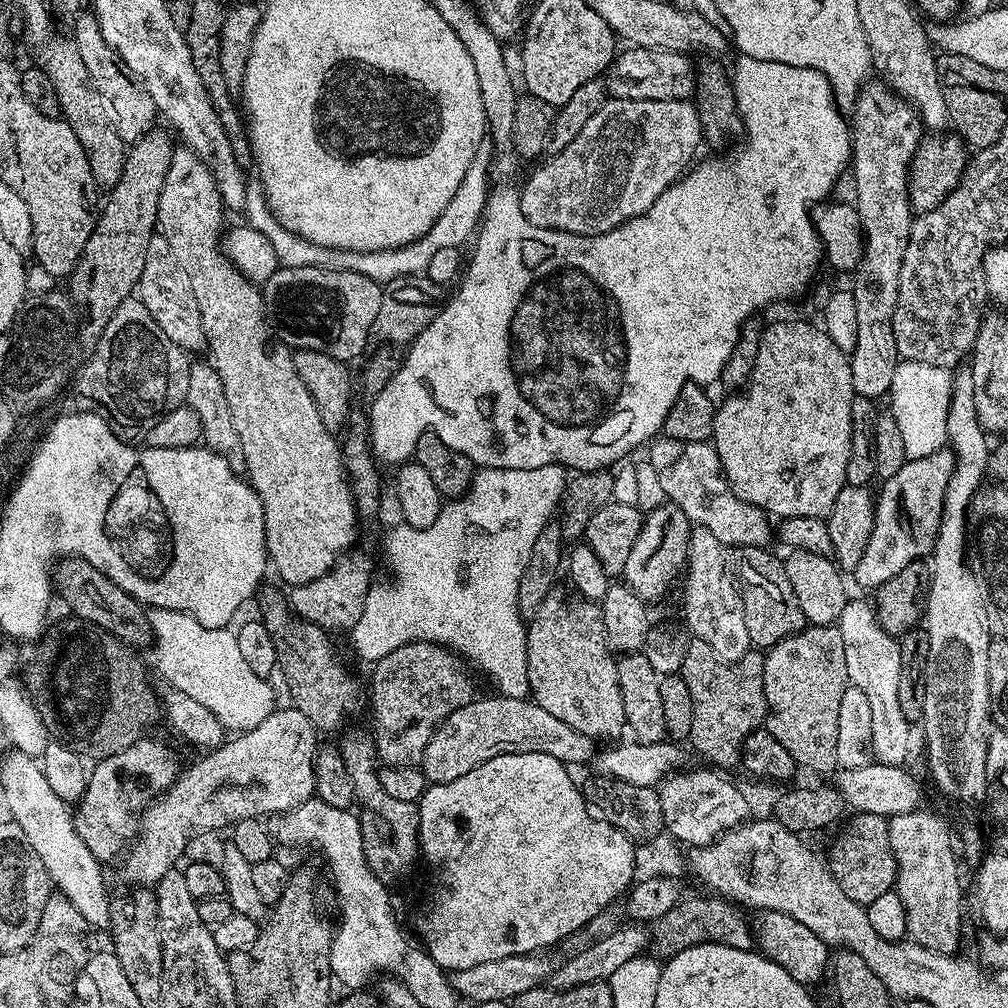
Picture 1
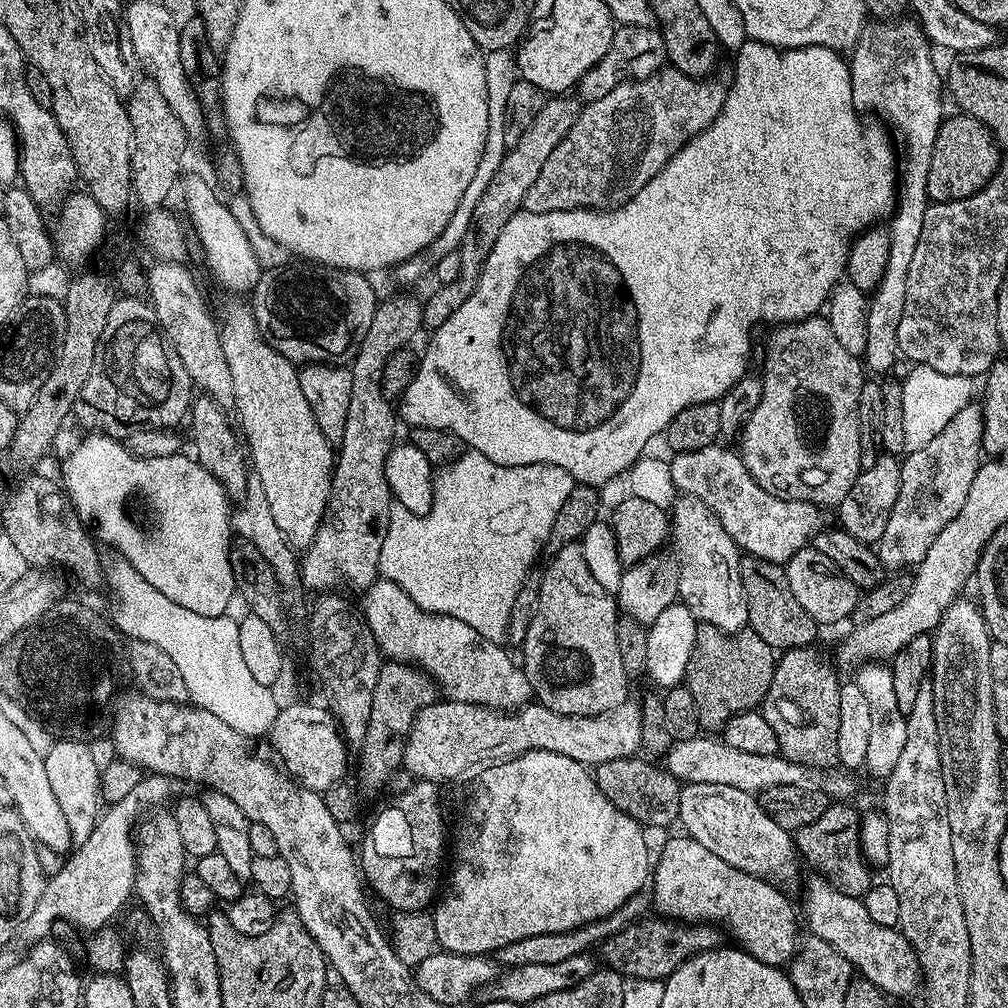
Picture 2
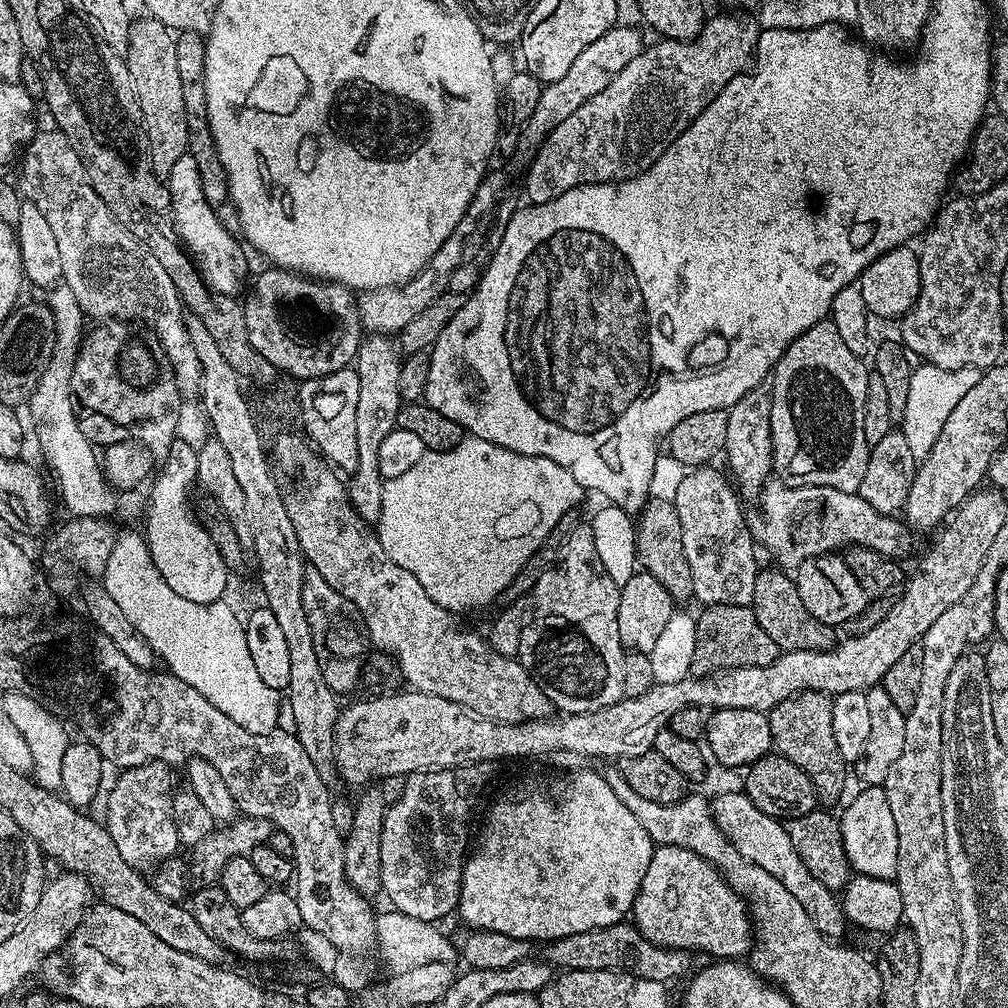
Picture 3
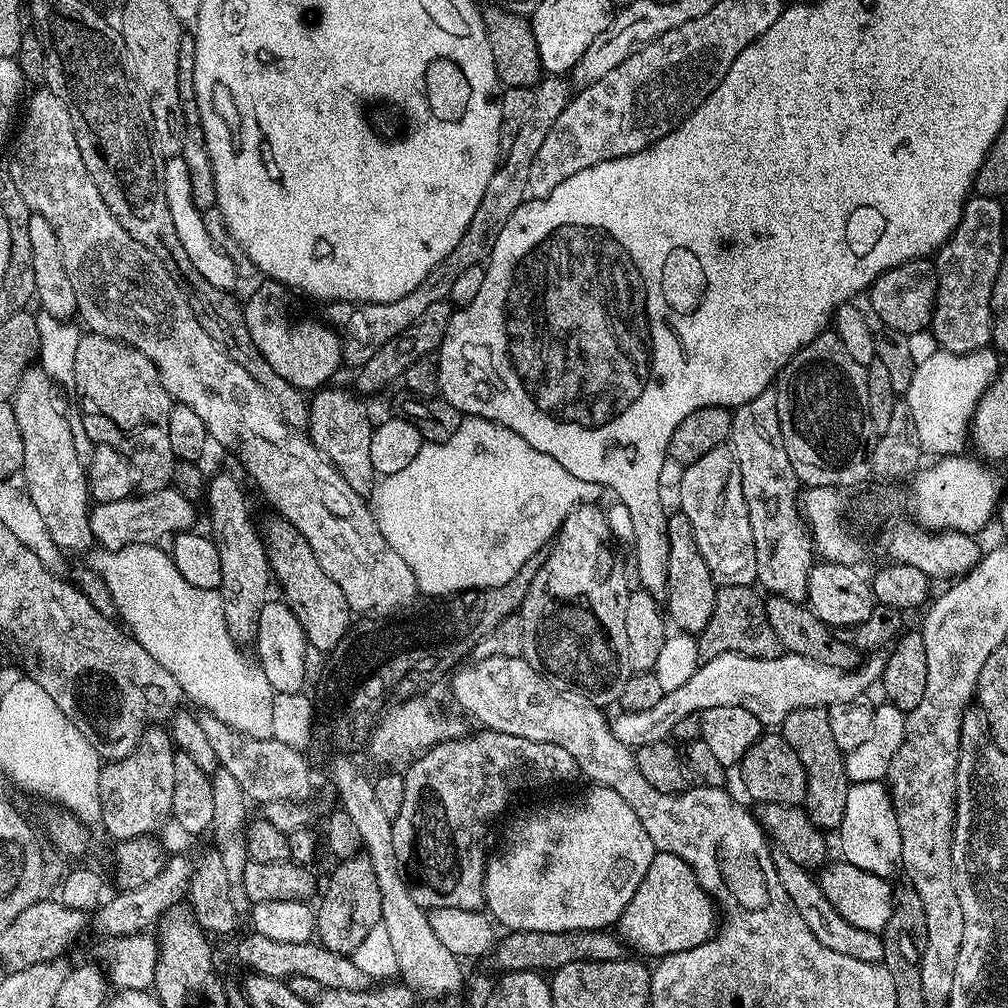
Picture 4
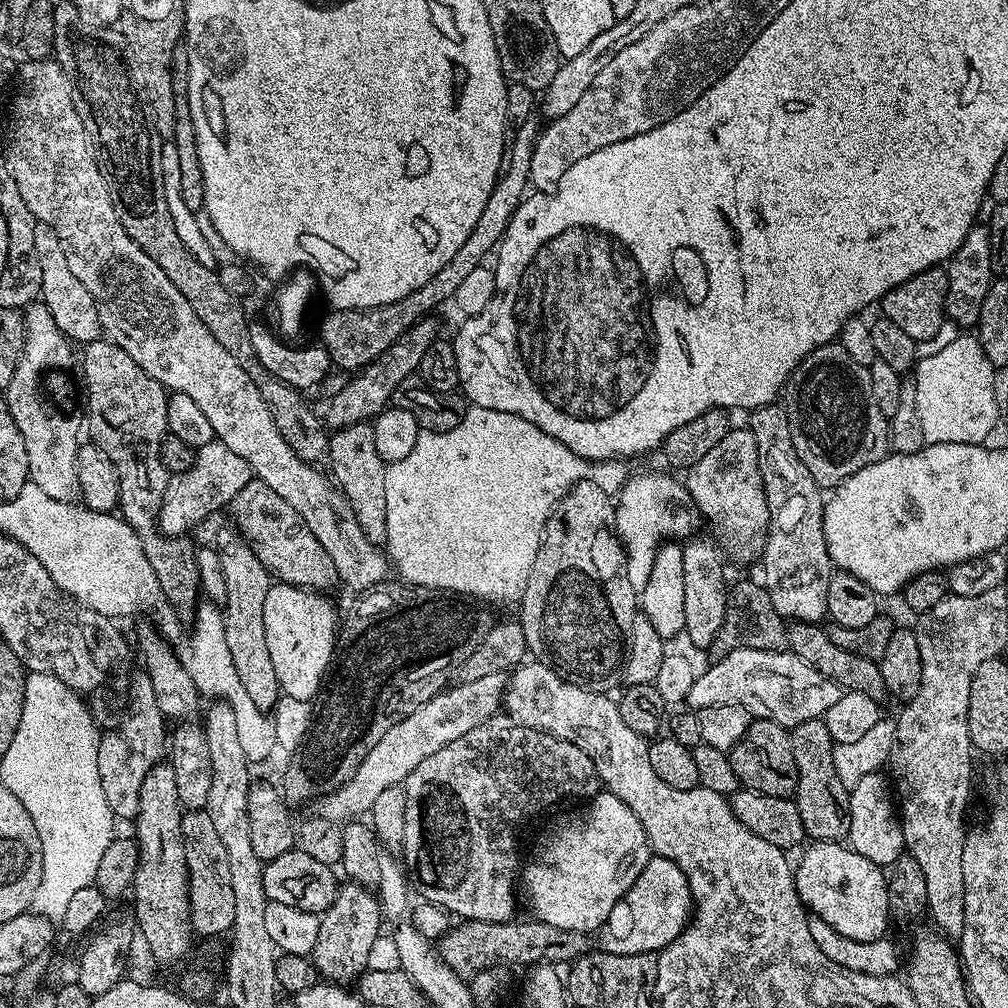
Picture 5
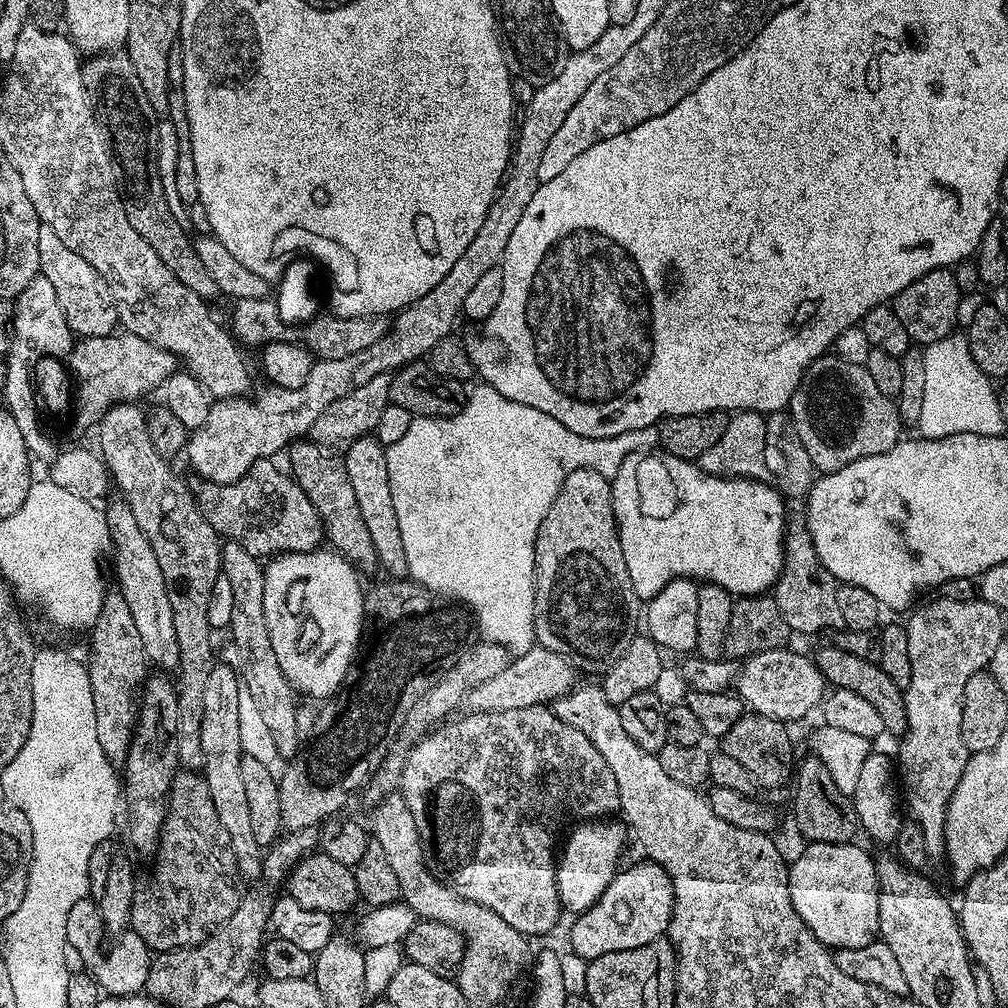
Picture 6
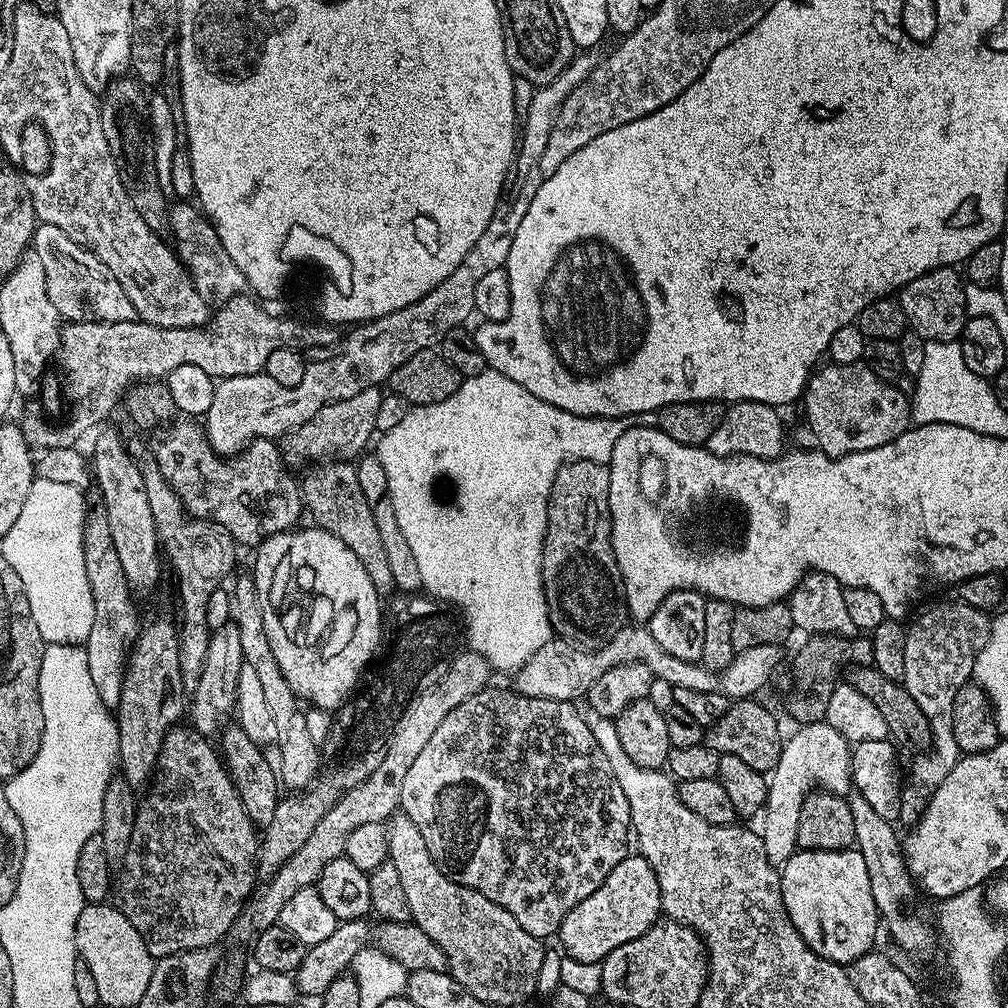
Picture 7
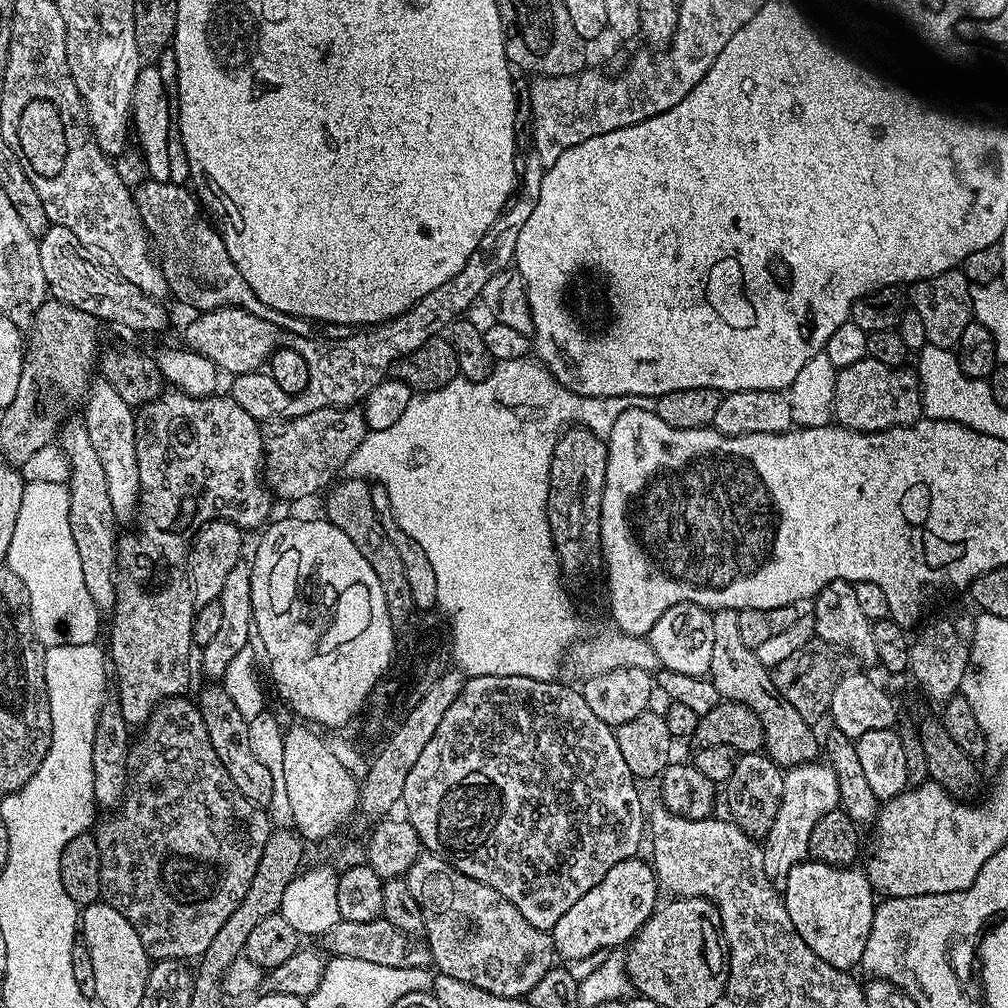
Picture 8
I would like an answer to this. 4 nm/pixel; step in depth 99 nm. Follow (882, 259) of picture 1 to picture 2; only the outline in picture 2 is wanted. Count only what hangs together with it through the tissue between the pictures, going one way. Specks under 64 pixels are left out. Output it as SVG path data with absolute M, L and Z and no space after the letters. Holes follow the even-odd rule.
M909 18L897 19L895 22L868 22L865 23L862 34L860 35L859 42L856 43L856 47L850 54L850 67L852 70L852 101L856 107L857 112L861 114L867 114L867 112L885 112L894 123L900 124L900 128L904 131L904 160L902 156L902 179L898 184L898 195L896 198L896 207L887 221L886 227L888 229L888 237L890 238L890 258L886 262L886 274L882 274L882 282L878 282L876 289L870 293L870 299L868 302L868 317L866 318L866 350L863 354L863 359L868 360L867 367L873 368L876 372L888 372L896 364L896 356L901 355L900 347L898 346L898 322L902 322L902 306L906 306L906 278L910 274L910 261L914 259L914 246L918 246L918 238L922 234L922 218L926 214L928 205L930 203L928 198L928 191L926 190L926 178L928 177L928 171L930 170L930 158L934 154L934 142L938 138L938 130L940 125L944 123L946 119L946 111L944 112L944 100L940 97L940 88L942 92L942 76L936 73L936 64L932 61L932 52L934 53L933 45L928 39L928 35L924 32L924 29L920 26L915 19Z

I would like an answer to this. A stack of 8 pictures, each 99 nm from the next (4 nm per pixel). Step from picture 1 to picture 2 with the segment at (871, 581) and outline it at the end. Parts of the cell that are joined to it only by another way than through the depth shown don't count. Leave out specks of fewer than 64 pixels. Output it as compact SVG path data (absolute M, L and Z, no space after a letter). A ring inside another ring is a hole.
M973 402L958 410L926 446L911 449L903 457L901 489L878 543L885 569L908 570L920 564L922 558L926 558L926 550L934 546L934 538L938 538L958 510L962 510L966 494L970 494L970 486L974 486L974 474L982 463L983 433L984 414L981 405Z

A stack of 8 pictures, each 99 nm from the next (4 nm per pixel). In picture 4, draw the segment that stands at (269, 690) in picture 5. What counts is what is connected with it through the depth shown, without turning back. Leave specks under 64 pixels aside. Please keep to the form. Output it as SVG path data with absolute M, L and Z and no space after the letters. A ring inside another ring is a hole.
M220 472L217 476L207 477L207 504L208 520L212 523L210 538L216 544L218 562L222 562L222 582L218 591L222 598L222 610L226 614L226 626L237 646L251 645L258 630L258 614L270 599L268 583L274 580L266 540L261 529L259 532L252 521L252 508L248 505L243 486L230 473Z

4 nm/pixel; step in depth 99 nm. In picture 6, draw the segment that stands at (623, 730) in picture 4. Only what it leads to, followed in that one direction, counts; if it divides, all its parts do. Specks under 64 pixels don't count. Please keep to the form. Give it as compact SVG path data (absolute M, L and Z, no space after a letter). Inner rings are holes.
M788 648L766 650L743 661L735 679L734 688L751 711L775 720L800 720L826 696L826 681L815 663L800 652Z

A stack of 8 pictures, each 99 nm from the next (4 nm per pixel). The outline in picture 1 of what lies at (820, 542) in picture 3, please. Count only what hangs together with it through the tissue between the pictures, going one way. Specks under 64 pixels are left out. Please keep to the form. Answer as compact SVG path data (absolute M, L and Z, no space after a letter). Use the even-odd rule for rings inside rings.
M656 438L651 441L650 447L647 449L648 457L646 457L647 463L652 465L654 470L657 472L658 481L662 484L662 489L665 490L665 494L667 499L671 501L671 503L677 504L681 510L686 514L686 518L691 520L693 525L708 528L710 530L710 534L714 534L714 538L718 538L718 542L722 542L725 546L731 546L732 548L741 548L742 546L758 546L759 548L765 547L769 542L768 539L773 539L774 536L774 528L768 525L768 520L770 521L769 513L763 512L761 508L755 508L753 504L748 504L744 500L739 500L735 494L733 494L732 489L729 488L727 480L724 479L724 469L720 466L720 459L718 458L718 454L716 453L715 448L712 447L711 443L708 442L686 442L683 444L682 442L678 442L677 440L670 440L667 438Z

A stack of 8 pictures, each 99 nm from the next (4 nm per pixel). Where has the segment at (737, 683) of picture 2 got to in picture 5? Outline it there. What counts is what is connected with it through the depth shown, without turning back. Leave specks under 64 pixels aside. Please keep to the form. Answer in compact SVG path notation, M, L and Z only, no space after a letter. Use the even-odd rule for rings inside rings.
M744 580L741 584L733 583L728 590L728 601L726 602L726 618L722 618L722 626L714 638L714 642L706 649L707 655L712 655L713 661L726 658L730 650L774 650L783 652L788 647L788 624L778 610L774 610L774 602L770 602L770 594L764 589L763 583L756 582L751 584L750 581Z

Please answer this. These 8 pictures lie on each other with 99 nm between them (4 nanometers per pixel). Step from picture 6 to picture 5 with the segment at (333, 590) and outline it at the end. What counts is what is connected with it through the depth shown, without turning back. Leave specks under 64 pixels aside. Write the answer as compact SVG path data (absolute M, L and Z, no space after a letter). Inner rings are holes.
M279 582L273 583L266 594L266 606L262 609L262 619L266 622L266 646L270 650L270 659L274 665L274 674L278 674L278 682L280 683L280 690L283 695L290 698L298 698L311 701L313 697L321 691L322 685L330 671L330 665L334 660L334 653L336 650L336 637L338 635L338 615L336 616L336 608L327 600L327 595L321 594L316 590L309 590L307 588L295 588L292 584L282 584Z

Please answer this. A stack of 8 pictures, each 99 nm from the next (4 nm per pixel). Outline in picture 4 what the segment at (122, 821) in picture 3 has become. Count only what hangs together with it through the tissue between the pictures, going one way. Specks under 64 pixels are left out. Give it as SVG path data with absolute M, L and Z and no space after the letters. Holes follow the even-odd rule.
M160 726L149 727L134 751L126 758L105 763L100 770L100 819L113 841L153 835L172 811L174 758L177 749L171 735Z

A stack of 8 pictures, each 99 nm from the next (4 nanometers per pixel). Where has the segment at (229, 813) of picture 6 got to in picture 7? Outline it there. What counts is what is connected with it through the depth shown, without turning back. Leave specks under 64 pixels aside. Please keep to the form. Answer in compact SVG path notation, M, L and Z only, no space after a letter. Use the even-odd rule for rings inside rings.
M229 622L226 626L215 629L210 638L210 650L206 650L206 662L202 670L202 678L198 680L198 686L190 700L190 716L192 712L190 724L201 736L215 737L233 719L239 698L239 671L244 665L242 641L238 638L236 623Z

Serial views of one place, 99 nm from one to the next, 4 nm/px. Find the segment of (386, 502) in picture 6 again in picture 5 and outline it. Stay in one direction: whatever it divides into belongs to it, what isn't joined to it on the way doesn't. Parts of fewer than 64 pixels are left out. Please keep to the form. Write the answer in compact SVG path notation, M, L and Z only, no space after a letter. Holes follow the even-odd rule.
M365 422L335 429L328 437L327 463L332 464L331 479L348 499L348 504L354 510L354 518L358 518L358 526L362 526L362 534L366 534L372 544L383 545L386 541L386 463L378 456L377 447L374 446L372 424Z

